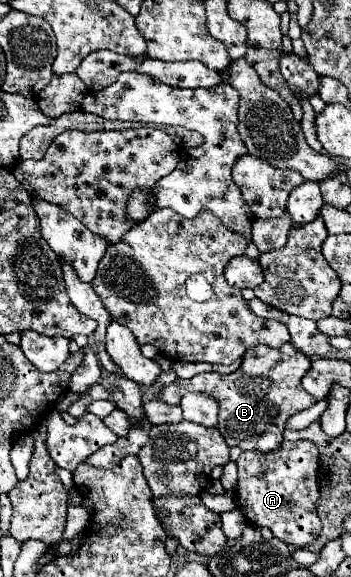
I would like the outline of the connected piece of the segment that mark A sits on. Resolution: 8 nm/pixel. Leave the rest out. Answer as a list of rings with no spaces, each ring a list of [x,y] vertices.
[[[283,440],[273,452],[243,452],[237,460],[237,504],[249,522],[265,526],[285,544],[307,546],[321,532],[317,516],[319,500],[319,450],[311,440]]]

